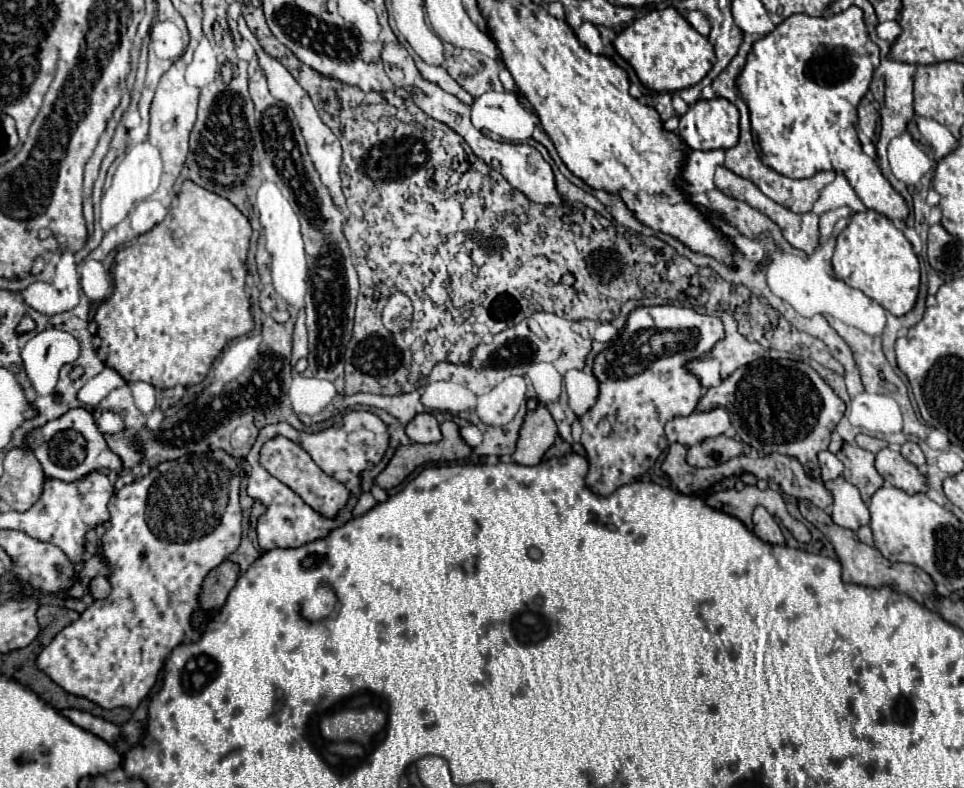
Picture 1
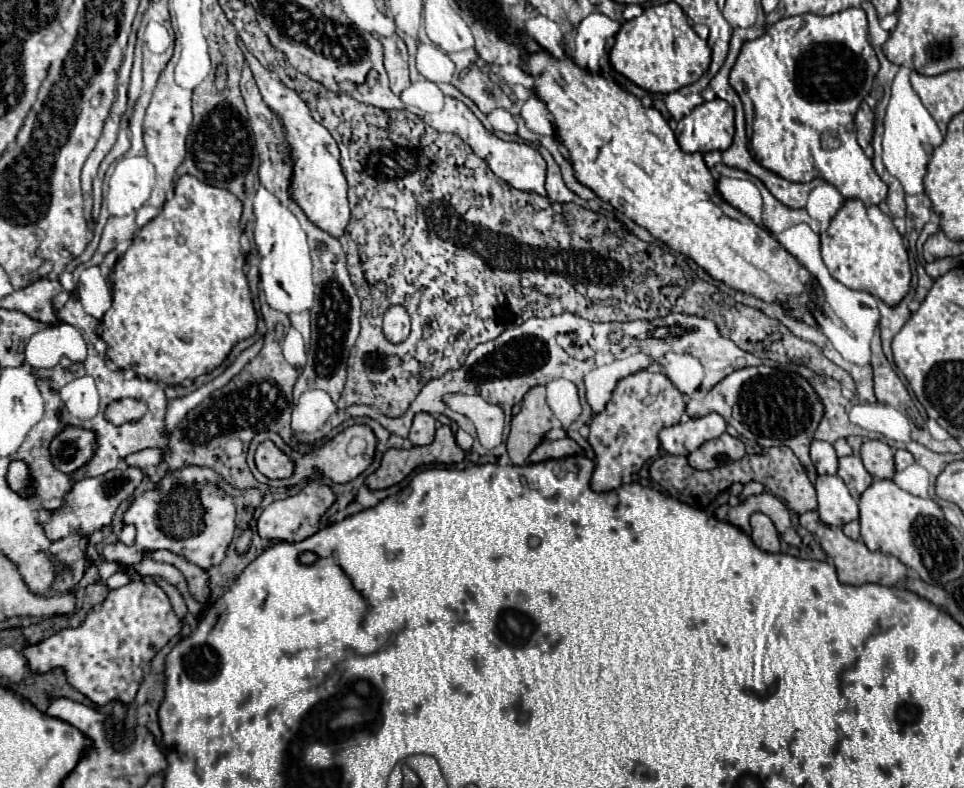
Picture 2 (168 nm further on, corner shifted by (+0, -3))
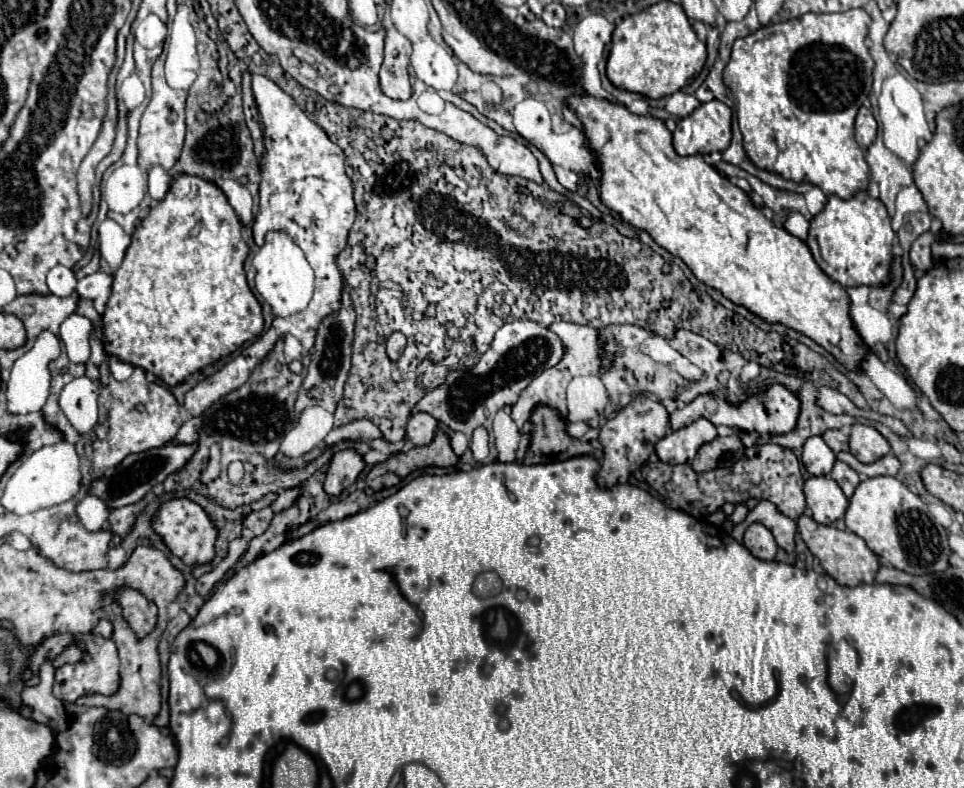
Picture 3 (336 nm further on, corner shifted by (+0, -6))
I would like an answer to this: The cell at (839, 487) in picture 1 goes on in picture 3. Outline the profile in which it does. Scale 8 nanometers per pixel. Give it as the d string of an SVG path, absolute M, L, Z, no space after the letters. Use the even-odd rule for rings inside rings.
M808 477L804 483L804 497L814 521L822 525L832 525L836 519L844 517L848 507L846 495L830 477Z

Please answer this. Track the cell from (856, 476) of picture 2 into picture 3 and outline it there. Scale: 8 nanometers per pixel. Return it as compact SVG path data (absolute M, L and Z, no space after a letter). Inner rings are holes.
M836 461L836 463L834 463L834 467L832 467L832 471L830 471L830 477L840 485L840 489L844 491L846 497L850 497L850 495L854 493L856 485L860 483L858 473L856 473L850 465L846 465L846 463L842 463L842 461Z

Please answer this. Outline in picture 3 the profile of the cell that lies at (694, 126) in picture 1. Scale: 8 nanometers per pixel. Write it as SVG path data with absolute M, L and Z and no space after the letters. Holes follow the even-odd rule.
M722 101L702 103L686 119L678 121L674 135L674 149L680 155L708 155L724 151L730 145L732 111Z

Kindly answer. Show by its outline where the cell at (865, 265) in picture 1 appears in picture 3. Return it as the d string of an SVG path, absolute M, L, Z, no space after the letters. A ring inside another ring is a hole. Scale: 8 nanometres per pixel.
M866 191L854 197L840 199L830 195L824 209L810 219L806 245L818 263L818 267L842 287L856 285L882 285L890 279L892 263L892 239L890 215L880 199L872 199Z

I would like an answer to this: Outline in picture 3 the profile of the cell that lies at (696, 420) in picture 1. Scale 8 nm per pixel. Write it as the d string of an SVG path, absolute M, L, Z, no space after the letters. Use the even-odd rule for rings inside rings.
M698 419L688 427L672 431L656 443L656 455L664 463L686 463L696 451L716 437L716 427L708 419Z

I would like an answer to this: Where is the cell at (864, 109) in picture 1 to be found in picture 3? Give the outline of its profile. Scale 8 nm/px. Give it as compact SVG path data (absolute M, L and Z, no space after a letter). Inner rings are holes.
M860 107L858 115L856 115L856 141L858 141L862 151L866 151L874 143L876 127L878 125L876 125L876 119L874 119L872 111L866 109L866 107Z

